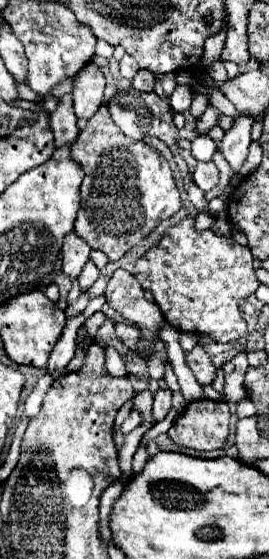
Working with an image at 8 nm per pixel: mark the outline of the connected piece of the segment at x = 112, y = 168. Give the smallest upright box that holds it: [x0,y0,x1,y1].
[70,104,182,260]

